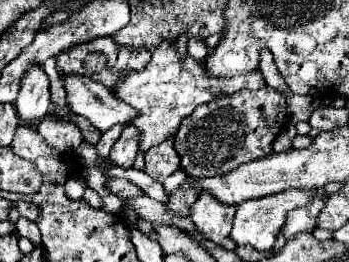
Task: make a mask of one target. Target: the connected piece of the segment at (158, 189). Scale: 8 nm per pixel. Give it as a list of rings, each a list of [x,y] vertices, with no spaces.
[[[114,166],[114,168],[110,168],[110,170],[106,170],[104,172],[104,176],[112,176],[112,178],[128,178],[128,180],[132,180],[134,184],[138,184],[142,190],[144,190],[144,194],[146,196],[150,196],[152,200],[158,200],[158,202],[168,202],[168,194],[166,194],[166,190],[164,190],[164,186],[162,184],[158,184],[158,182],[152,182],[150,180],[150,176],[146,176],[146,172],[140,172],[140,170],[136,170],[136,168],[130,168],[130,170],[122,170],[122,168],[118,168],[118,166]]]

